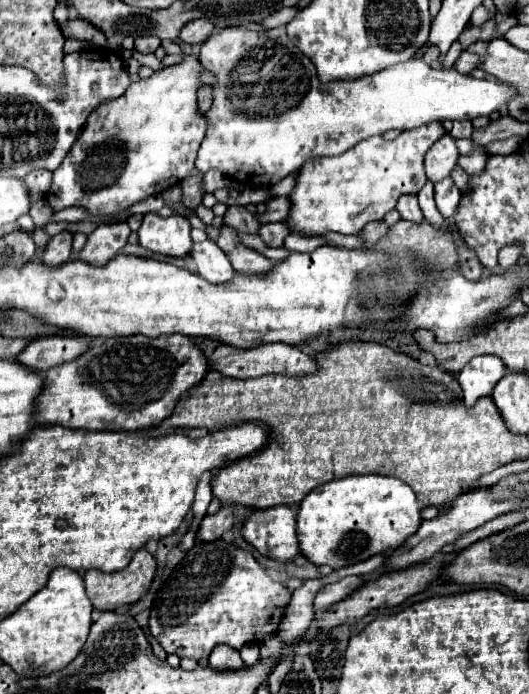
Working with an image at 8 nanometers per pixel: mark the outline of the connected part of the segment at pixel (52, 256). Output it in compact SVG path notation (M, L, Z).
M69 231L53 235L47 249L43 251L43 263L49 267L59 267L61 263L67 263L71 259L71 239L73 235Z

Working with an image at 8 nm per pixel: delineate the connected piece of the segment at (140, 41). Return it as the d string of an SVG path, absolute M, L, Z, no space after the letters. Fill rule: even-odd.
M137 37L135 39L135 49L141 53L155 53L161 41L157 37Z

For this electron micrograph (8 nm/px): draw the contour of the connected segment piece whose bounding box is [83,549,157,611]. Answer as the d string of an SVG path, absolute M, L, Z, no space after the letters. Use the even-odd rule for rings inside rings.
M139 549L131 563L121 569L121 571L115 571L115 573L103 573L103 571L97 571L97 569L89 569L83 577L85 581L85 587L87 587L87 597L91 599L93 607L99 609L99 611L113 611L117 607L125 607L125 605L131 605L135 601L139 601L147 589L151 587L151 581L155 577L155 571L157 571L157 563L153 559L151 553L147 553L145 549Z

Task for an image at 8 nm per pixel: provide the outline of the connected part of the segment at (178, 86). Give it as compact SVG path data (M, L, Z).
M185 55L183 63L153 73L149 79L131 83L129 89L113 101L101 103L87 119L81 135L69 149L61 167L53 171L53 181L47 191L47 203L53 211L65 207L83 207L91 215L119 215L133 203L151 195L159 195L171 185L185 179L195 169L197 149L205 137L205 117L199 115L197 89L201 87L201 63L195 55Z

